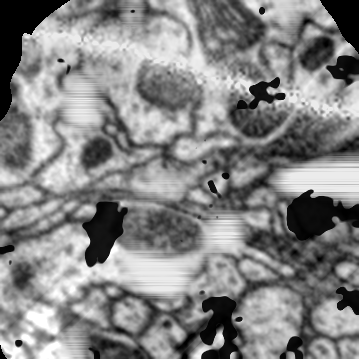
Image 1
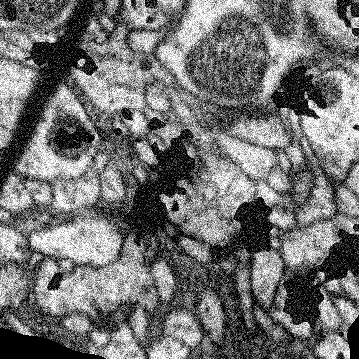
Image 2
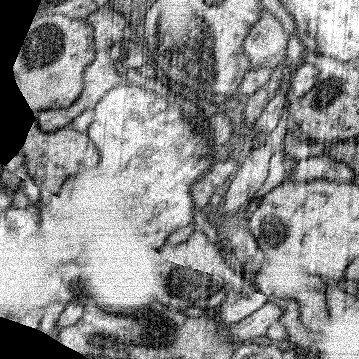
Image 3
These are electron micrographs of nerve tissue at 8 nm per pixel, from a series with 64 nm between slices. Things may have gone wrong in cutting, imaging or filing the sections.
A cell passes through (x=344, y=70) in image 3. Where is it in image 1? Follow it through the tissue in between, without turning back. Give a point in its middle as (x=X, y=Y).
(x=86, y=156)

